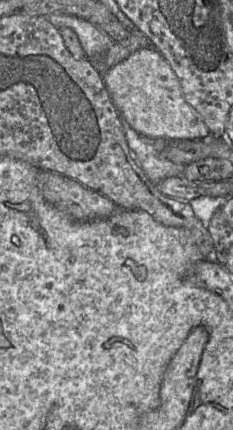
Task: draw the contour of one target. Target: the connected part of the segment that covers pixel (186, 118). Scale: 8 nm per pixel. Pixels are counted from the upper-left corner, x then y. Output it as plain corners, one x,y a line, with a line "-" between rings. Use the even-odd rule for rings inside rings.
147,46
133,52
127,59
106,70
102,74
102,78
105,88
120,115
120,120
123,117
139,134
170,141
197,140
210,136
210,131
202,117
185,100
176,73
155,47

